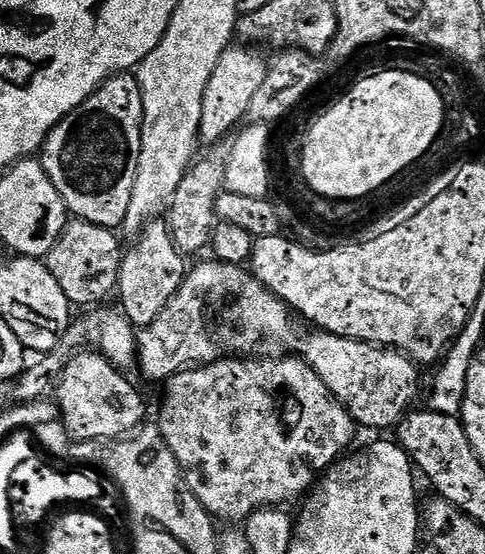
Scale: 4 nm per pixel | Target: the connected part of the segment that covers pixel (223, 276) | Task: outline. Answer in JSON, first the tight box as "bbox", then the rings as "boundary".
{"bbox":[136,260,421,430],"boundary":[[[208,260],[209,262],[201,262],[197,267],[190,269],[185,275],[183,284],[179,288],[179,292],[175,292],[175,296],[171,296],[171,300],[167,303],[167,308],[163,308],[163,312],[159,316],[155,316],[155,320],[151,324],[140,327],[137,330],[137,361],[136,369],[141,369],[141,374],[149,382],[168,383],[170,378],[174,378],[176,374],[182,374],[184,370],[191,370],[199,366],[209,366],[213,362],[218,362],[220,358],[226,356],[253,356],[258,353],[257,350],[264,342],[274,342],[277,346],[282,346],[282,351],[288,352],[290,355],[303,359],[306,364],[315,372],[315,376],[319,376],[323,380],[323,384],[327,384],[327,388],[335,396],[335,400],[339,400],[339,404],[343,404],[343,408],[347,408],[347,412],[353,417],[358,427],[369,430],[389,430],[400,426],[401,421],[405,419],[405,415],[414,409],[413,401],[417,398],[417,389],[421,386],[421,378],[419,367],[416,362],[407,354],[402,354],[400,350],[394,350],[387,346],[377,346],[373,342],[360,342],[354,338],[347,336],[339,336],[338,334],[328,334],[326,330],[316,328],[310,329],[308,325],[302,324],[295,317],[294,311],[290,310],[281,299],[272,294],[267,287],[255,277],[248,269],[236,266],[235,264],[227,264],[216,260]]]}

